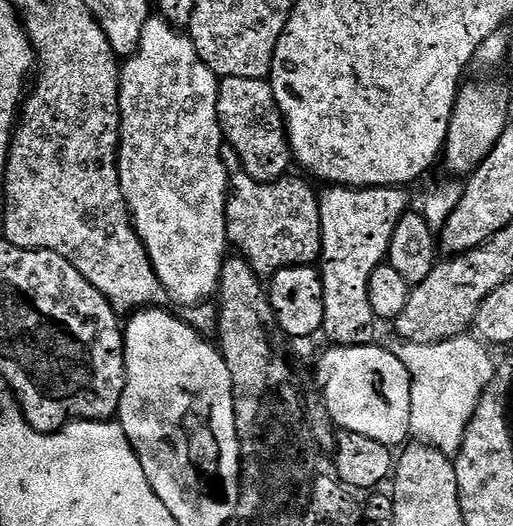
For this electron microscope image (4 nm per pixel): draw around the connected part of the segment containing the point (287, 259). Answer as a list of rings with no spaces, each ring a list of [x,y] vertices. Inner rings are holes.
[[[225,142],[222,147],[222,159],[228,171],[227,237],[229,244],[241,256],[247,258],[251,267],[262,279],[270,279],[286,266],[315,264],[322,254],[322,229],[320,200],[304,180],[286,175],[277,181],[265,182],[254,179],[246,172],[240,161],[238,151],[232,144]]]

